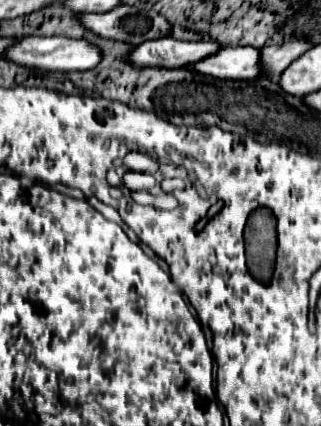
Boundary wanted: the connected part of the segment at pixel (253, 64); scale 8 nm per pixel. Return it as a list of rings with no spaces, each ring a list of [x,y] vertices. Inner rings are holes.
[[[225,46],[219,54],[213,54],[197,64],[191,64],[191,70],[201,74],[209,74],[215,78],[229,78],[229,80],[253,80],[263,76],[261,66],[261,52],[251,46]]]

